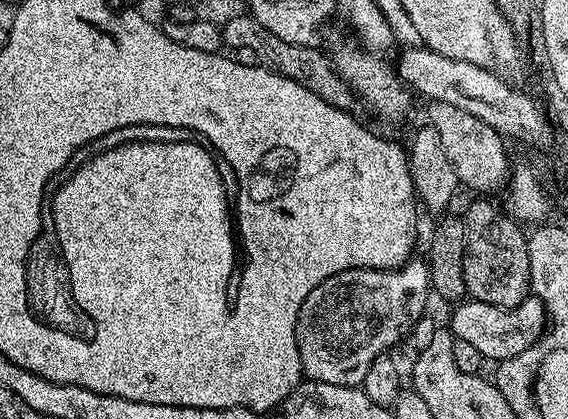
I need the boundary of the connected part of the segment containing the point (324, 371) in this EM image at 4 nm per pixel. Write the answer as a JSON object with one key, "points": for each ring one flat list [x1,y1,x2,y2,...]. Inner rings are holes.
{"points":[[344,270,335,276,331,276,327,280,323,280,323,284,319,284,319,288,315,288,311,292,309,299,301,306,301,311,297,314,297,327,295,328,295,340,299,348,299,360,301,361,302,375,310,382,322,382,323,384,333,384,339,386,355,386,360,387,367,375,369,365,376,360,377,356,386,348,385,337,393,330,393,318,389,315,389,298,384,294,385,289,397,290,401,286,401,282,397,279,398,275,393,272,386,272,384,270]]}

